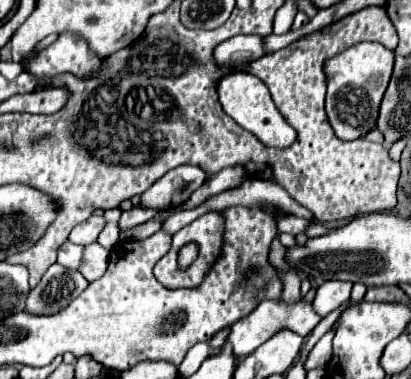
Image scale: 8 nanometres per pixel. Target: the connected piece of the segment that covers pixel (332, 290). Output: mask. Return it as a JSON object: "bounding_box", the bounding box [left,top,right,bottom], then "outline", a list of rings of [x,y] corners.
{"bounding_box":[313,280,353,317],"outline":[[[343,280],[323,282],[317,288],[317,294],[315,294],[315,300],[313,300],[313,310],[321,317],[325,317],[329,312],[337,310],[341,304],[345,304],[349,300],[351,286],[353,284],[343,282]]]}

